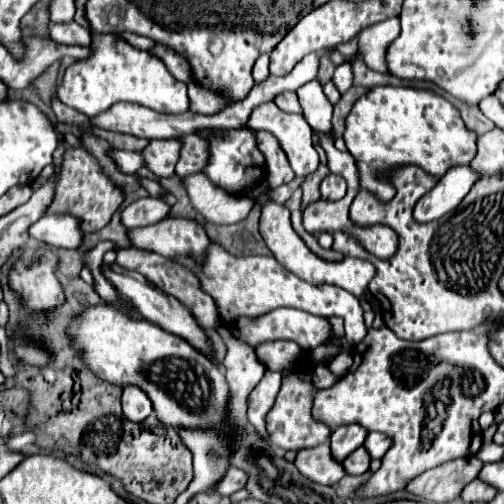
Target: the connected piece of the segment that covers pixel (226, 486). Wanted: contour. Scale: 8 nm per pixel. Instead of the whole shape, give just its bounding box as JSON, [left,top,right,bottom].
[214,468,244,496]

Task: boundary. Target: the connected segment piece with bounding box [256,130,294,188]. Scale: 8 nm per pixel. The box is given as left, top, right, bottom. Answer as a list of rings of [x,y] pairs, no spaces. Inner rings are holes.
[[[260,130],[256,138],[260,142],[260,150],[264,150],[264,156],[268,158],[268,182],[270,182],[270,188],[276,188],[280,184],[290,182],[294,178],[294,174],[292,174],[290,162],[286,158],[284,150],[280,148],[278,140],[266,130]]]

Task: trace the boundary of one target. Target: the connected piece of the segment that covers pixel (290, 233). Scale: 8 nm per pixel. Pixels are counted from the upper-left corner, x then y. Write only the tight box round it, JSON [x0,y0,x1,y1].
[256,190,374,296]

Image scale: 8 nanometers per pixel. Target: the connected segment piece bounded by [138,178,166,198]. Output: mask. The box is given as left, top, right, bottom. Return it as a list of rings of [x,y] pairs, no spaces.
[[[138,178],[140,180],[140,184],[150,192],[150,196],[154,196],[154,198],[160,198],[166,190],[156,182],[156,180],[150,180],[150,178]]]

